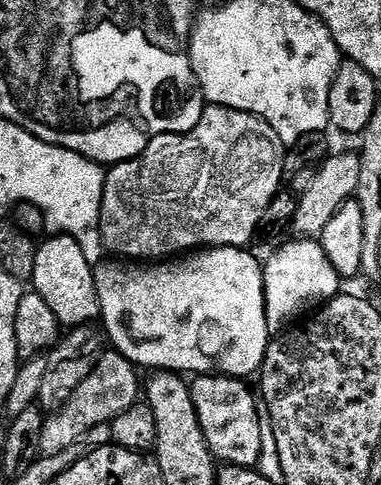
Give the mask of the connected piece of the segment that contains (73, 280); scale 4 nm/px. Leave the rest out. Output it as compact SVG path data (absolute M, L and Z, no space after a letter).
M50 235L39 244L32 289L40 295L40 299L44 299L44 303L48 303L59 326L67 330L79 329L82 325L94 325L101 318L94 266L84 259L84 253L74 238Z

